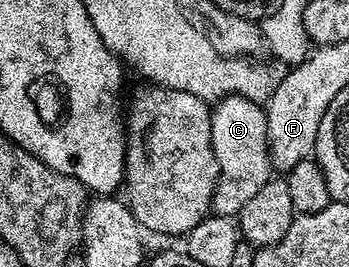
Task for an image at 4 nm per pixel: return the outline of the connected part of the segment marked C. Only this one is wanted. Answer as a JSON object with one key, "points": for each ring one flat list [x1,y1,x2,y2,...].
{"points":[[227,95,217,100,210,112,210,148,216,153,218,162,213,214,237,216,272,175,265,110,257,102,239,95]]}

